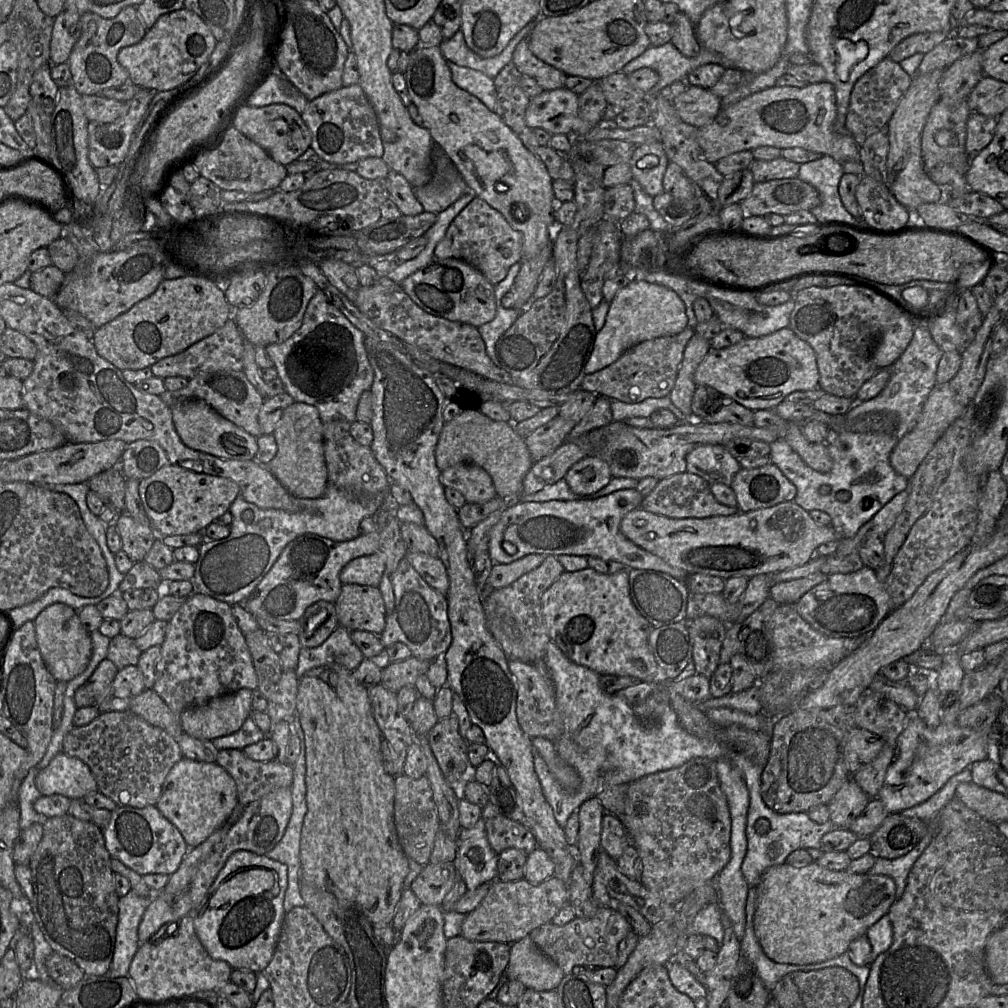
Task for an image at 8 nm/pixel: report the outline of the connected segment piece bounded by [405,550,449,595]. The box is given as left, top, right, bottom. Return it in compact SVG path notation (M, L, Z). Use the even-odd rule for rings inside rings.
M408 550L405 557L430 587L440 594L447 594L449 579L446 568L439 557L431 557L424 553Z

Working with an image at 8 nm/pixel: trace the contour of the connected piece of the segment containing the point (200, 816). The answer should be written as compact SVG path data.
M182 757L166 776L156 807L180 831L188 847L194 848L227 820L237 803L236 783L223 767Z

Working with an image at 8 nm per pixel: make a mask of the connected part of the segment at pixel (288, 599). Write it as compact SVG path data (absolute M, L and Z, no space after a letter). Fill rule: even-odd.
M378 529L344 542L332 541L315 534L301 535L284 548L243 606L255 618L299 620L306 609L317 601L335 603L343 585L340 581L343 567L355 558L379 552L379 546Z

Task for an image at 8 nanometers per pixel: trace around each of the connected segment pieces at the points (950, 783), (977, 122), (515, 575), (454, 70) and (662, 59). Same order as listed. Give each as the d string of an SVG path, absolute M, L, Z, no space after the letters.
M969 767L952 776L935 794L926 801L900 812L902 816L918 818L926 823L932 821L942 808L953 798L959 784L971 782L972 773Z
M972 113L966 125L966 152L970 158L979 154L994 137L998 119Z
M532 553L508 564L495 564L488 578L490 589L506 587L519 579L524 574L539 567L547 555Z
M447 61L453 82L477 97L490 111L496 111L496 88L494 80L483 72L459 66Z
M671 42L661 46L650 46L640 56L628 62L622 69L626 75L637 69L648 67L659 75L656 85L649 95L658 94L658 91L676 81L684 80L697 67L714 63L725 69L732 68L732 63L722 55L701 48L695 57L684 56Z

